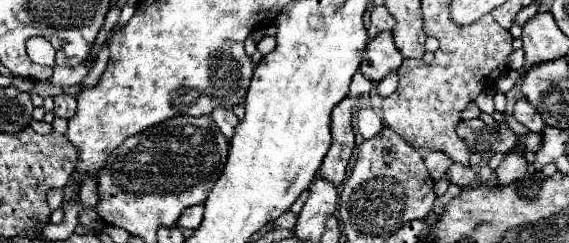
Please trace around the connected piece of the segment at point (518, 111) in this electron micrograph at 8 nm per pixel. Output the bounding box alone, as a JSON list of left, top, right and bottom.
[512,99,544,133]

